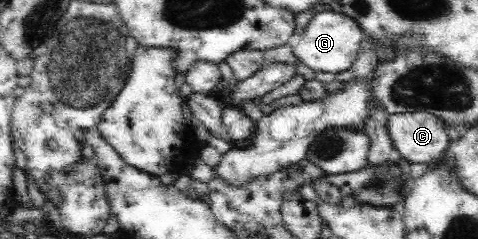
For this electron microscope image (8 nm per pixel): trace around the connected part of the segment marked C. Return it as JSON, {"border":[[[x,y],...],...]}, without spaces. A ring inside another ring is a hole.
{"border":[[[426,112],[389,115],[386,123],[393,148],[402,161],[428,164],[439,161],[450,143],[444,125]]]}

